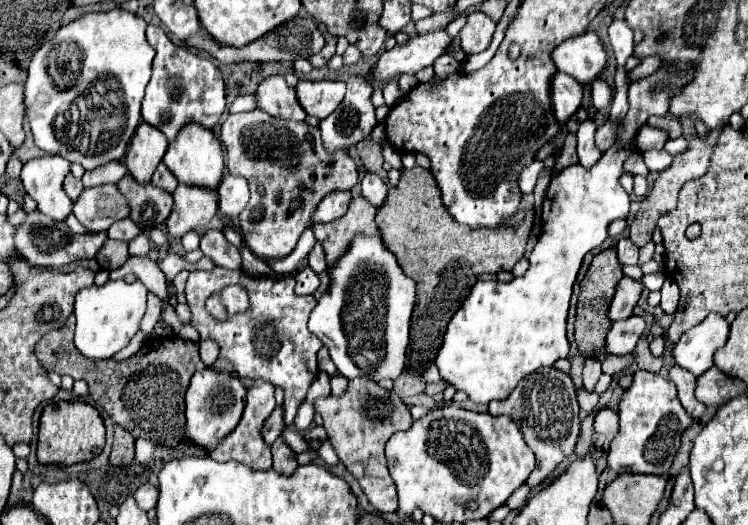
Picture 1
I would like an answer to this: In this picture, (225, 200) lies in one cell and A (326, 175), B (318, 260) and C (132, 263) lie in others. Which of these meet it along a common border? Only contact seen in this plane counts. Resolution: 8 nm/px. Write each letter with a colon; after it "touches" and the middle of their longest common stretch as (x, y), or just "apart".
A: touches (248, 188)
B: apart
C: apart

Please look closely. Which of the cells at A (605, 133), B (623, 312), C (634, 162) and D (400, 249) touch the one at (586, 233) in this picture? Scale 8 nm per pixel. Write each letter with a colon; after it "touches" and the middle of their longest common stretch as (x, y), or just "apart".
A: touches (615, 140)
B: apart
C: touches (626, 159)
D: touches (451, 319)

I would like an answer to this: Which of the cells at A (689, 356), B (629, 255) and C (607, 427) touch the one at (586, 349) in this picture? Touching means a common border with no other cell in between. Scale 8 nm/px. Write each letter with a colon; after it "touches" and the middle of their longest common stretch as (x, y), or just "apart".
A: apart
B: touches (617, 255)
C: apart

